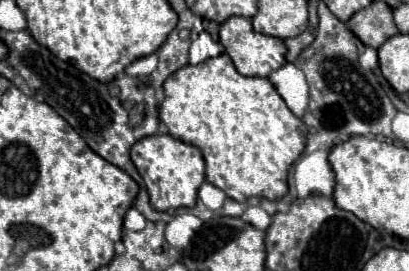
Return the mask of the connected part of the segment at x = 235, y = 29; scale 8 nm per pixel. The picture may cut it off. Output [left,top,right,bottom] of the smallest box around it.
[219,17,285,77]

